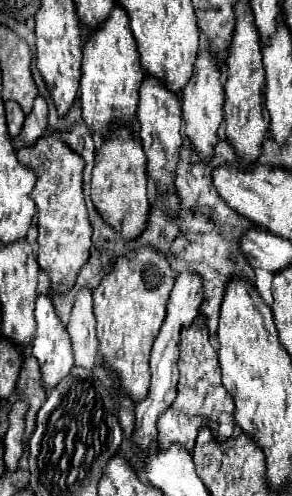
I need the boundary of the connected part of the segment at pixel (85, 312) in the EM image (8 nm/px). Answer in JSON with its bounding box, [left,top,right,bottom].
[67,285,99,369]

